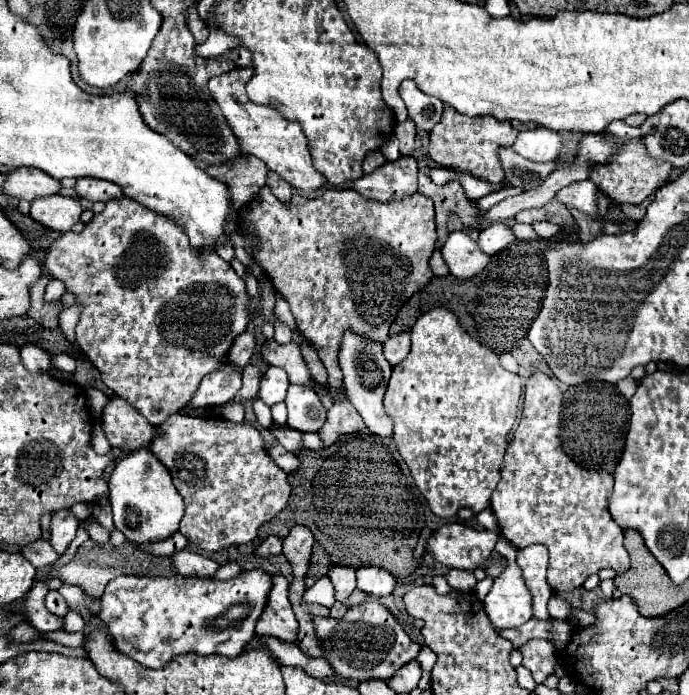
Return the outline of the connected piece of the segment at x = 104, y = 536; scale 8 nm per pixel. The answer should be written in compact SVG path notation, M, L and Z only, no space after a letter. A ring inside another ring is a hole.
M91 516L91 520L93 520L93 524L91 524L91 528L89 528L89 534L91 534L91 540L95 540L97 544L103 544L103 542L109 542L109 534L107 534L107 530L103 530L101 526L99 526L99 522Z

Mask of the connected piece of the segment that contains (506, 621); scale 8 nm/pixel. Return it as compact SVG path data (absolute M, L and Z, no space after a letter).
M500 537L495 549L507 559L508 566L495 578L483 604L493 626L503 630L521 626L531 618L531 594L516 563L517 548Z

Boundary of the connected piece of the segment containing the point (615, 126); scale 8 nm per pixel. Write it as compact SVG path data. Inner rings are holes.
M617 120L617 122L613 122L611 126L607 126L605 132L617 136L619 140L629 140L629 138L637 138L637 136L639 136L639 128L633 128L633 126L625 124L623 120Z

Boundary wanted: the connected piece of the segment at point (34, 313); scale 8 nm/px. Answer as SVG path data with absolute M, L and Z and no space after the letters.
M45 274L31 290L31 308L29 308L29 316L33 320L37 320L43 328L57 328L59 326L59 314L65 310L65 304L61 300L57 302L45 302L45 286L49 282L49 276Z

